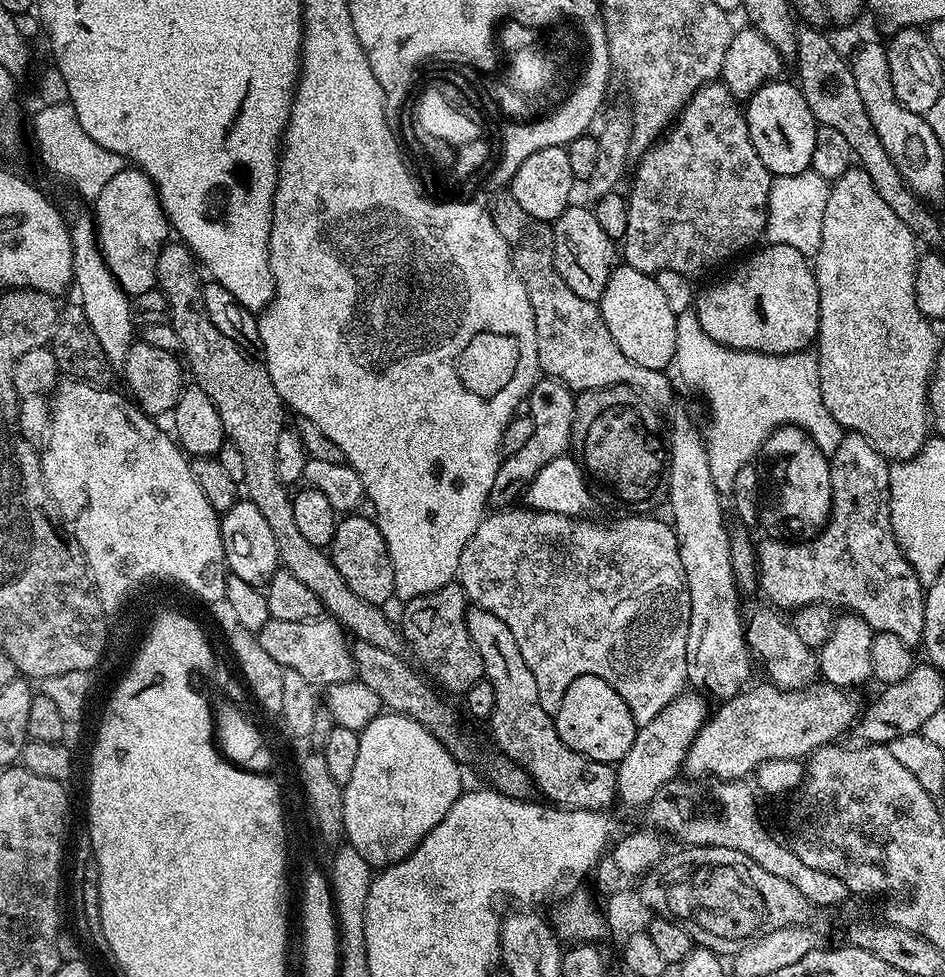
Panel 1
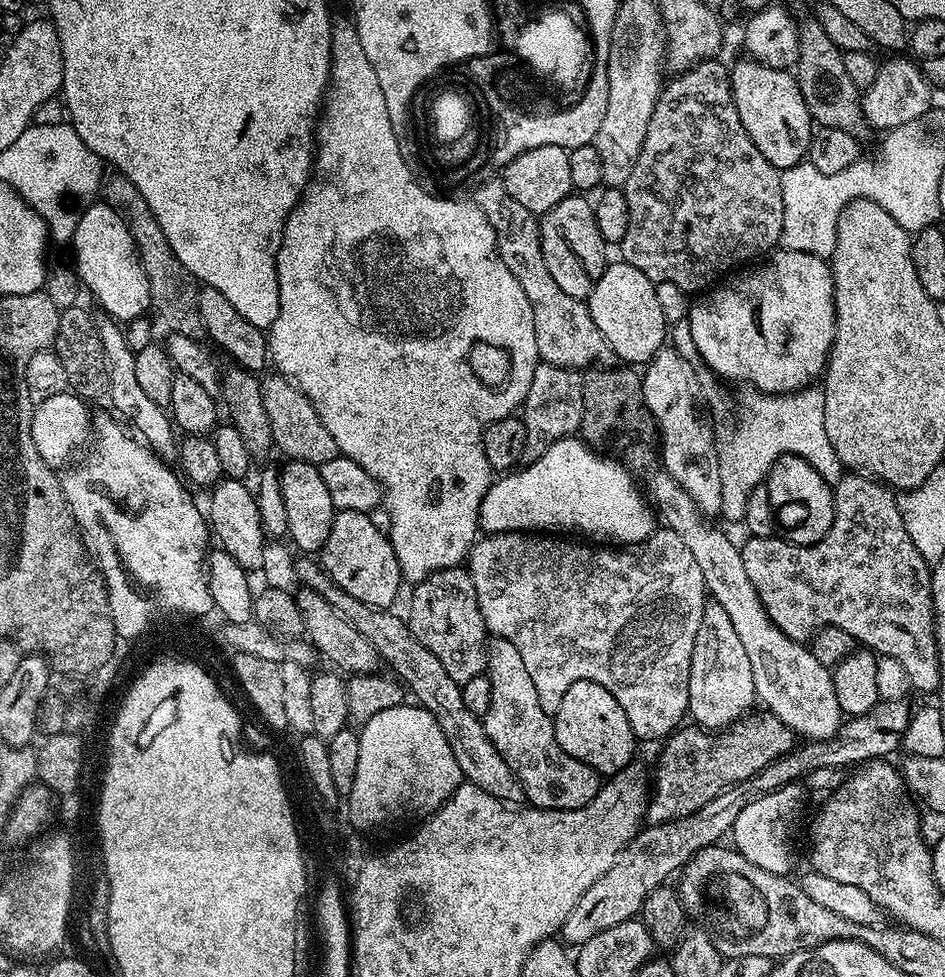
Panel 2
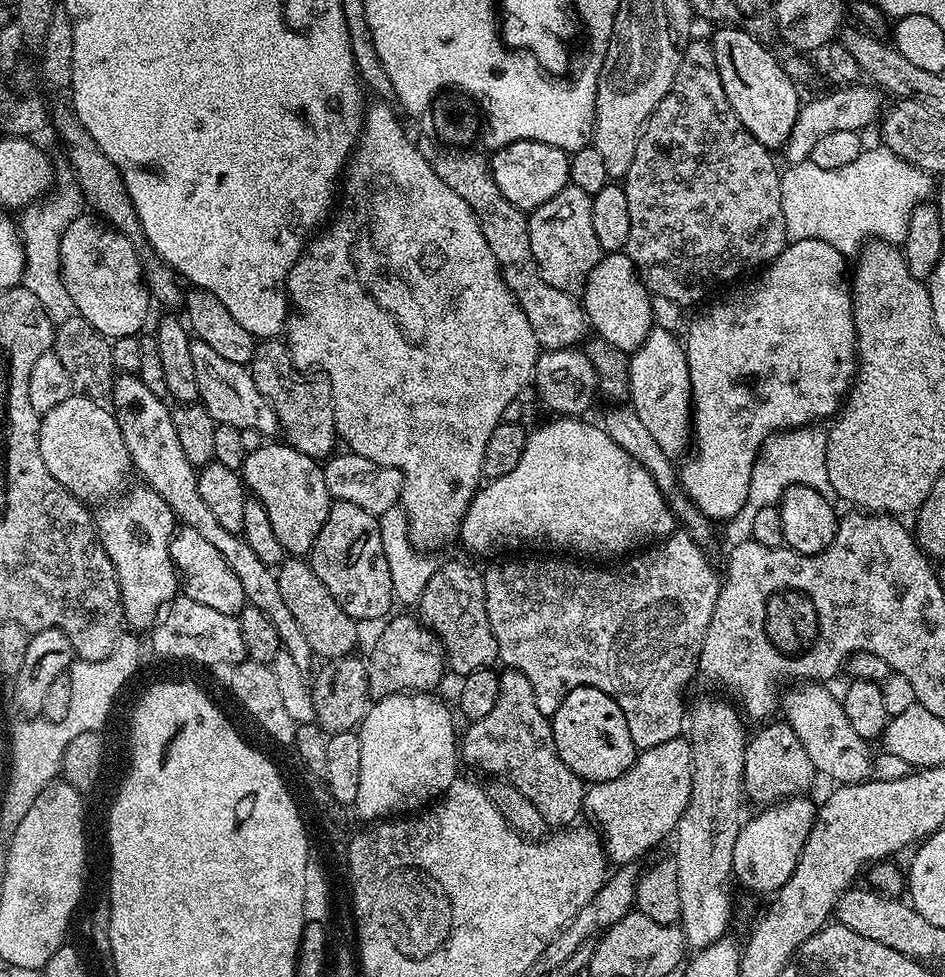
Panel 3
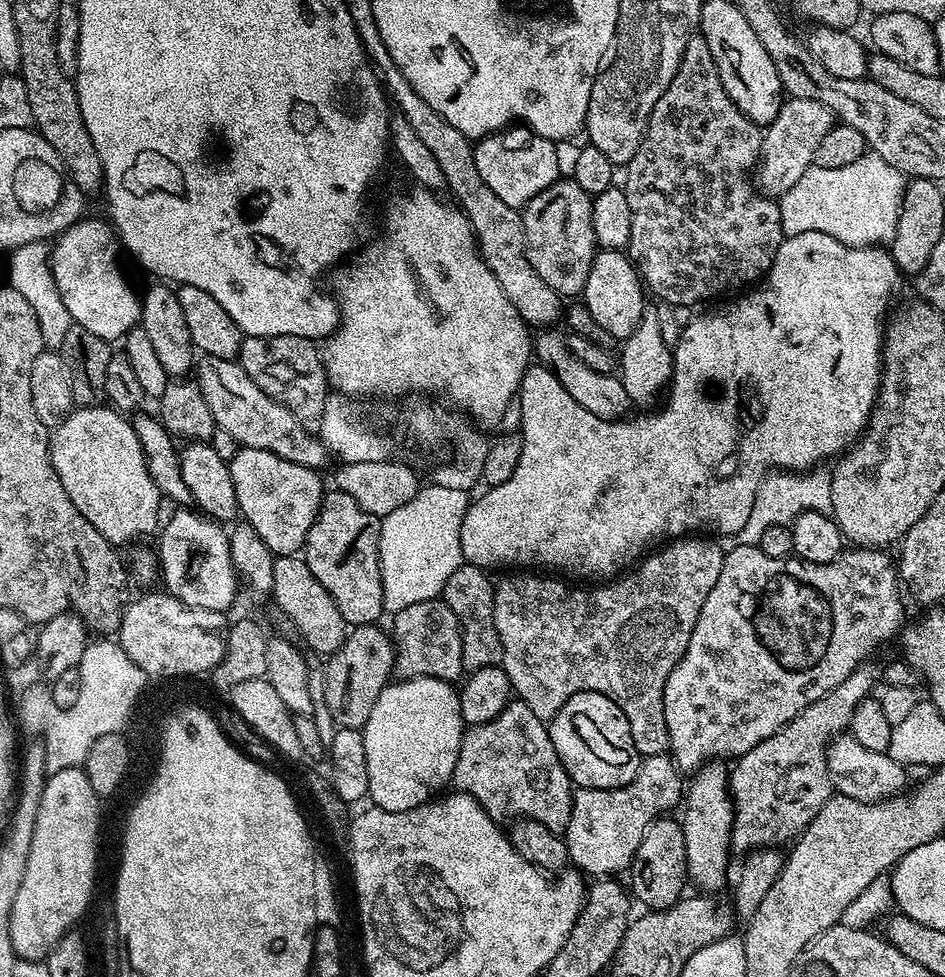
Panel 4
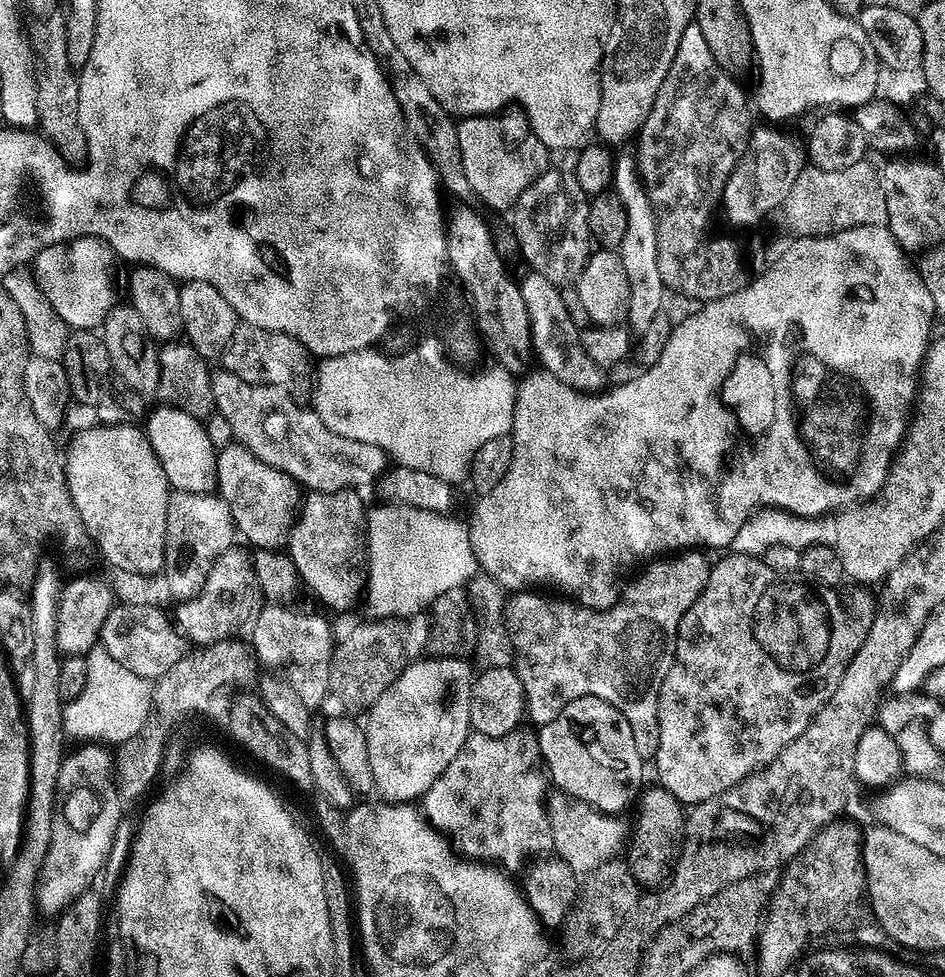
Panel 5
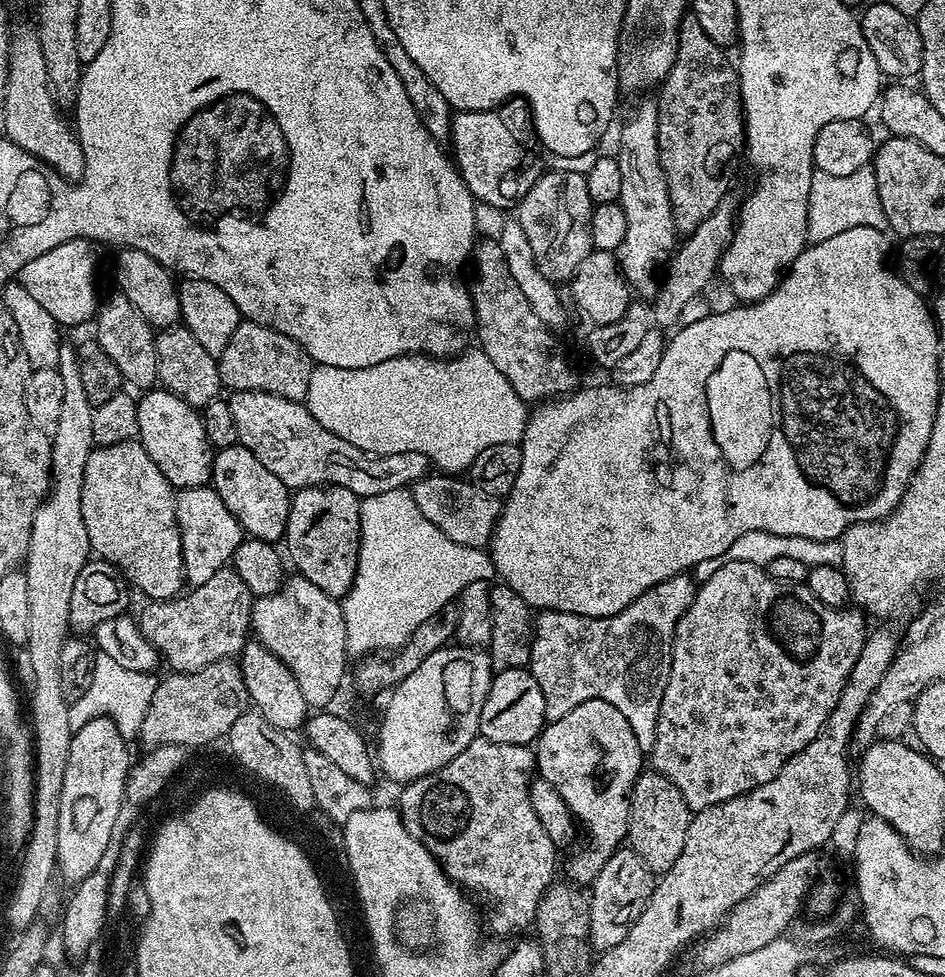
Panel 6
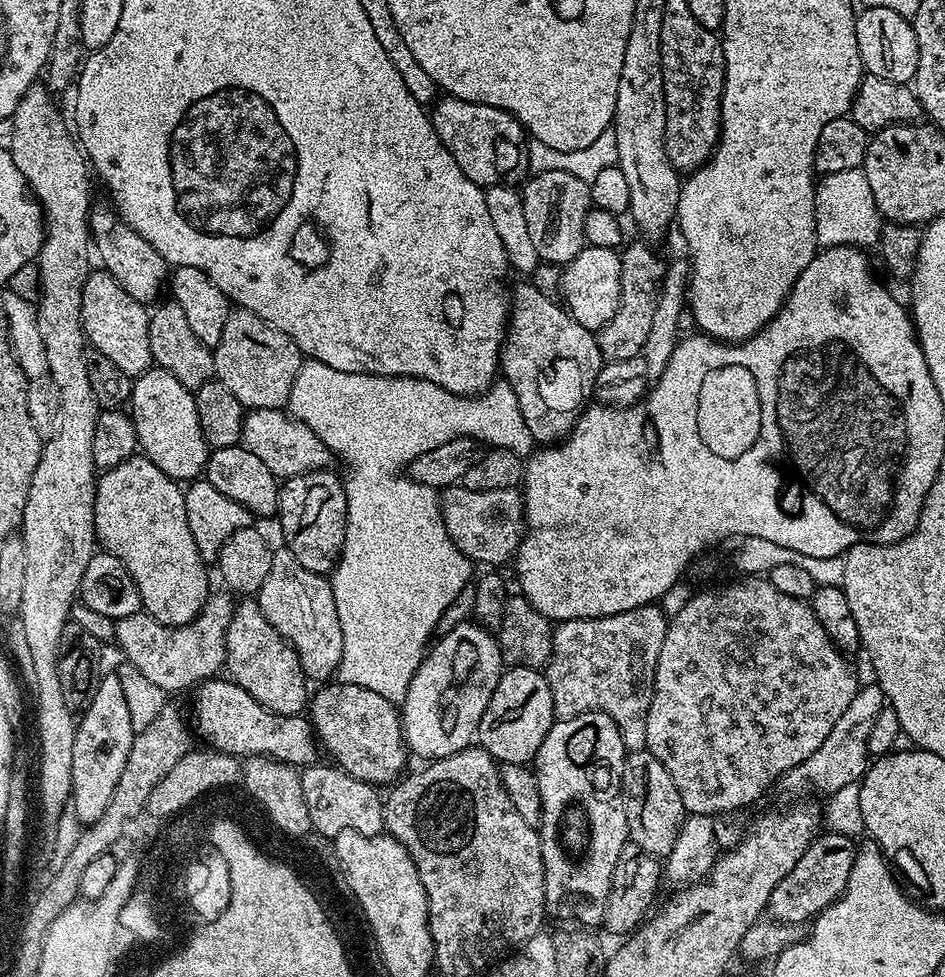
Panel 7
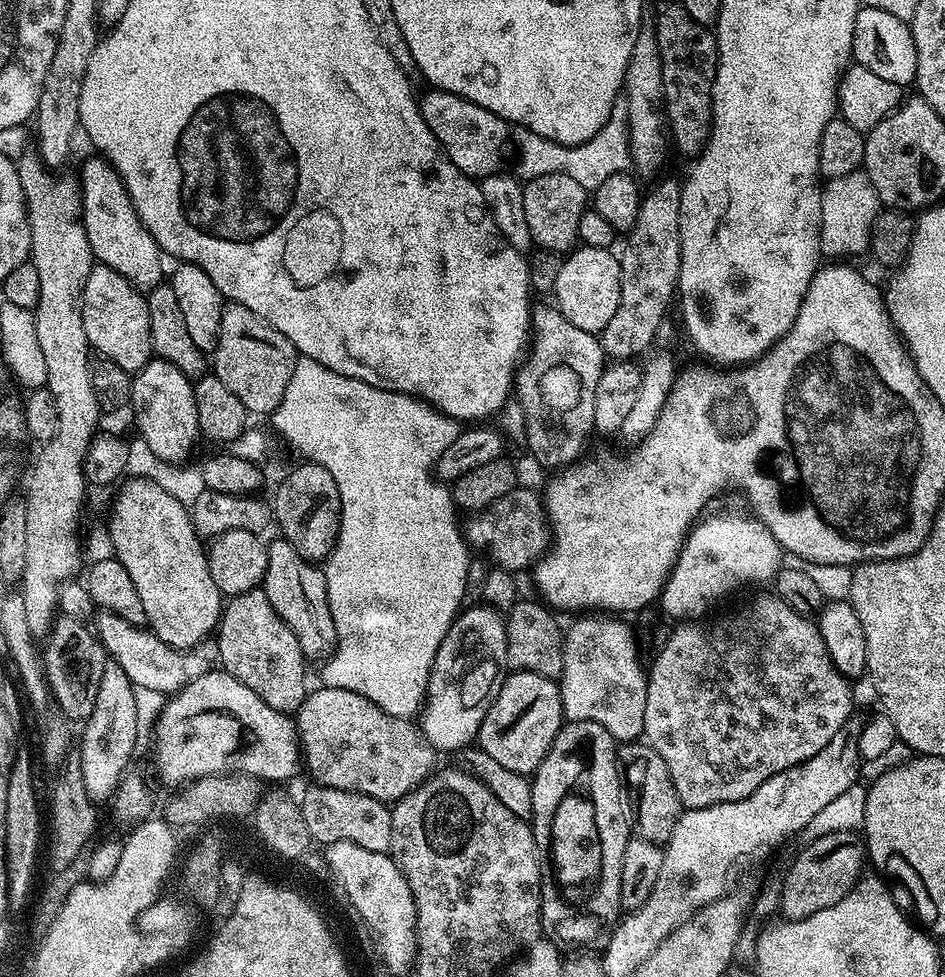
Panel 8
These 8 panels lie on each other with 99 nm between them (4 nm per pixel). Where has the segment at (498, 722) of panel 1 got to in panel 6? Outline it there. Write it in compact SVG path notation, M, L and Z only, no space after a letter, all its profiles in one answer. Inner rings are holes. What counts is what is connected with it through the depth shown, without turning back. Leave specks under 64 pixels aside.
M477 735L476 739L470 742L470 746L466 746L466 750L462 750L462 754L450 758L450 762L446 762L446 766L442 766L437 772L431 772L429 776L409 780L407 784L399 789L400 804L398 803L398 811L408 833L411 836L420 836L422 834L426 850L438 861L440 869L448 875L448 879L453 884L467 890L469 893L481 892L488 899L489 908L488 920L486 916L486 928L487 931L489 928L490 931L497 932L500 936L508 936L511 932L520 932L527 924L529 927L535 921L538 902L542 898L542 894L554 883L558 876L558 864L556 868L558 846L550 838L550 834L546 834L546 830L542 830L542 822L538 822L538 816L534 814L534 808L530 806L530 790L528 788L532 785L535 772L536 754L529 745L490 742L486 737Z

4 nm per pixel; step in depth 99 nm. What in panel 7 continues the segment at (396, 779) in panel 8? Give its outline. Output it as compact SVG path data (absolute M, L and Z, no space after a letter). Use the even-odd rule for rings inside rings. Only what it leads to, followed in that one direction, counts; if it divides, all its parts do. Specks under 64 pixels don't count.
M328 682L317 688L320 689L317 692L315 689L310 700L312 731L316 733L317 741L322 745L323 751L325 748L332 755L331 763L346 774L358 778L363 784L388 786L399 781L405 771L404 763L410 760L410 753L402 735L397 705L382 698L382 694L374 694L374 690L366 690L366 686Z

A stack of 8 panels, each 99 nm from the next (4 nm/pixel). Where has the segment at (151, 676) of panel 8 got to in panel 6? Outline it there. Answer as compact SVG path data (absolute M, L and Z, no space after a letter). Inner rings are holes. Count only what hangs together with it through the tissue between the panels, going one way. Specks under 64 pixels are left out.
M225 566L210 578L210 582L202 582L191 589L192 593L181 594L171 600L145 603L145 608L138 615L138 623L142 634L152 641L156 651L160 653L163 663L169 664L172 672L193 672L202 670L202 666L210 666L210 662L227 660L240 653L250 638L252 627L252 591L242 582L235 568Z

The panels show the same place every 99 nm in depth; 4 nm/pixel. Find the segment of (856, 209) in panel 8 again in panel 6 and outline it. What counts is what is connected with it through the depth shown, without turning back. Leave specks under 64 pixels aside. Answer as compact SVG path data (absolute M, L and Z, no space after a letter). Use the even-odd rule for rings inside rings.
M875 167L854 170L854 174L826 174L813 171L808 192L808 238L811 243L826 242L842 230L854 230L854 226L870 226L881 230L888 228L886 214L882 210L882 198L878 198L878 182Z

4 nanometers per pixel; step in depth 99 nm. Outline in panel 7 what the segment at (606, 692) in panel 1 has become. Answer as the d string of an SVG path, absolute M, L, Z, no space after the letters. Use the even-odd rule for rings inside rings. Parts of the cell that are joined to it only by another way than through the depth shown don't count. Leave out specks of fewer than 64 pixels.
M583 712L577 716L571 716L565 720L557 719L550 726L546 738L542 738L542 746L538 750L534 761L534 771L538 790L540 791L540 801L542 802L542 814L538 831L540 834L540 845L542 846L542 866L544 867L544 907L549 913L561 916L564 922L575 922L580 926L599 925L604 919L604 906L608 901L609 888L612 885L614 876L614 866L618 866L620 852L624 849L625 844L629 843L628 838L628 819L624 809L624 794L622 791L622 781L624 778L624 758L626 749L622 742L622 734L610 718L610 714L605 712Z

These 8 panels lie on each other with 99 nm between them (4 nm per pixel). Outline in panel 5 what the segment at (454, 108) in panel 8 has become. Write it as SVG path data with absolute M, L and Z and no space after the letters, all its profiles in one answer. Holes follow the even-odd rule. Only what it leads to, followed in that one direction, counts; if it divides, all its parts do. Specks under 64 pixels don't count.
M509 106L486 116L465 116L456 129L458 150L462 150L462 170L466 170L472 195L488 208L507 213L521 194L543 172L549 171L550 150L534 134L528 115L519 106Z

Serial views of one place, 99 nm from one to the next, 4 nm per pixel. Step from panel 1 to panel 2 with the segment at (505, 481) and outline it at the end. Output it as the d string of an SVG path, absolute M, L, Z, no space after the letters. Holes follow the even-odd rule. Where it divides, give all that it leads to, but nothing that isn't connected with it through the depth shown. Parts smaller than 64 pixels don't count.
M537 363L534 379L522 405L522 419L526 426L526 446L522 457L524 464L534 462L554 446L554 442L572 438L579 433L582 422L583 375L577 369L553 364Z

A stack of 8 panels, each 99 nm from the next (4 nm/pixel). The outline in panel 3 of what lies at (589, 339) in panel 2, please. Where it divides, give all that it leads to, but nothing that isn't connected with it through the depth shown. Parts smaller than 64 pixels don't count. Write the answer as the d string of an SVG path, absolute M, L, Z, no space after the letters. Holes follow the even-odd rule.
M444 146L441 149L441 152L428 156L430 166L434 174L438 174L438 178L442 178L442 182L446 182L446 186L450 186L450 190L454 190L454 194L458 194L458 198L462 198L462 202L466 202L478 218L486 246L490 246L490 254L494 254L502 278L522 314L526 314L526 322L530 322L530 330L534 330L534 338L538 338L541 349L577 347L590 332L583 303L571 292L554 290L554 286L542 278L530 250L528 216L518 206L506 202L502 190L498 190L489 157L483 151L471 152L473 149L468 146Z

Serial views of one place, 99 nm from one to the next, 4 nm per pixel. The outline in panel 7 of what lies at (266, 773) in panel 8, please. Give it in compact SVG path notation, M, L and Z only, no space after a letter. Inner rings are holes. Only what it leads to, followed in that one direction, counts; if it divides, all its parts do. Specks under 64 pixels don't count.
M213 678L211 680L206 680L203 684L199 685L194 692L194 695L196 695L196 724L194 720L194 728L198 733L198 736L198 731L200 731L200 736L205 740L205 742L203 742L205 745L211 746L213 749L215 749L215 751L228 753L239 758L247 758L250 756L269 756L271 760L278 760L282 764L291 764L293 766L307 766L317 763L318 756L316 756L316 748L318 752L318 741L316 738L316 733L312 731L311 719L309 719L307 715L301 714L299 716L283 716L277 712L266 710L258 702L254 702L254 698L250 698L250 694L246 694L246 690L242 690L242 686L233 684L227 679L224 679L225 681L220 679L221 678Z

